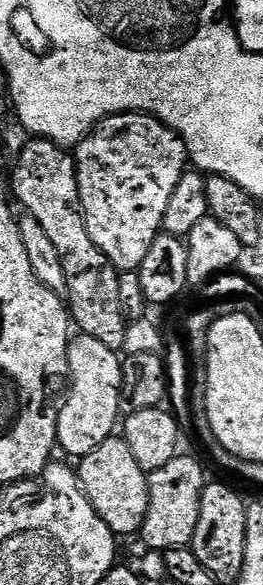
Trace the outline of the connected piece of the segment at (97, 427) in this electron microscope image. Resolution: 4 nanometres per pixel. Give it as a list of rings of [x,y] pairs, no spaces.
[[[76,335],[68,342],[68,375],[70,388],[60,406],[56,444],[73,459],[90,455],[106,439],[117,432],[121,420],[122,357],[119,352],[98,339]]]

